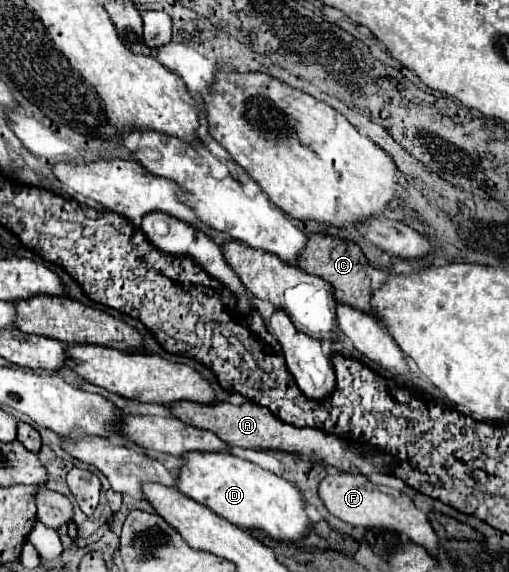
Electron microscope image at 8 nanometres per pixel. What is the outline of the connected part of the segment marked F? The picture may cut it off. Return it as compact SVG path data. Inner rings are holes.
M335 473L335 475L327 475L319 483L319 497L335 517L339 517L341 521L353 527L393 529L405 539L423 545L431 555L437 555L437 535L427 519L427 513L419 511L413 499L397 489L375 485L361 473Z

